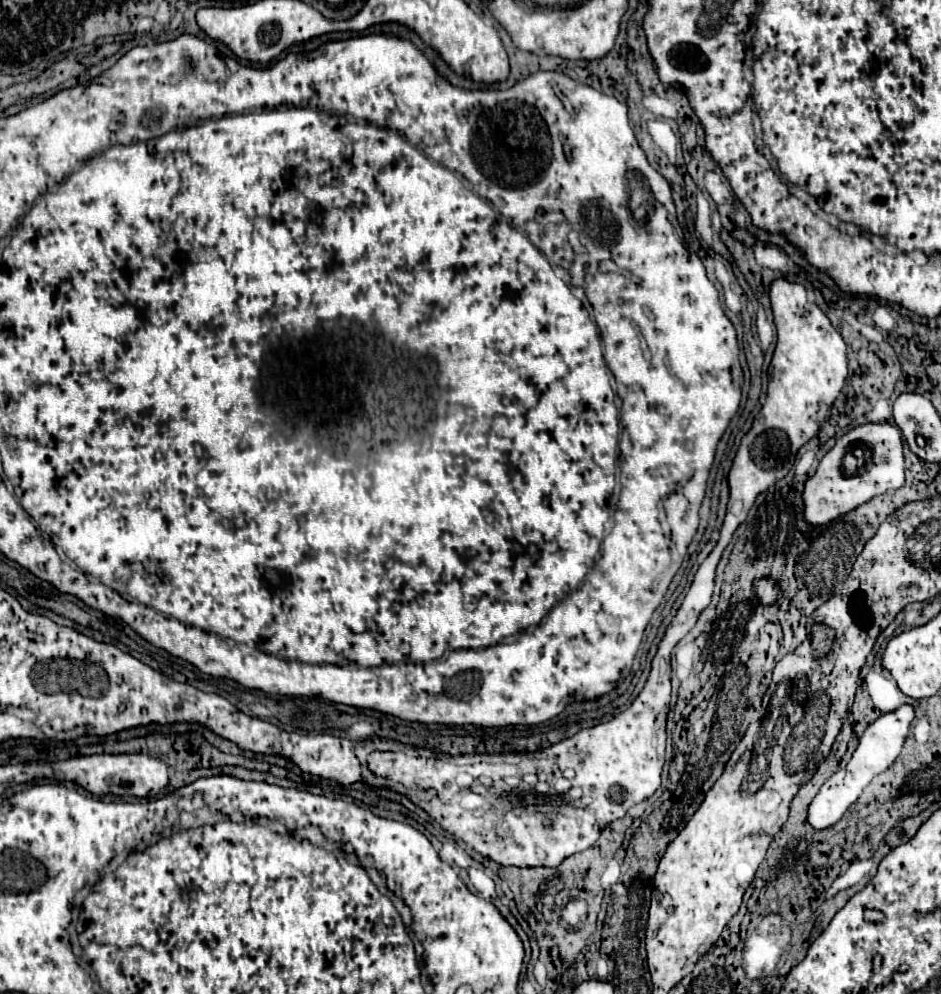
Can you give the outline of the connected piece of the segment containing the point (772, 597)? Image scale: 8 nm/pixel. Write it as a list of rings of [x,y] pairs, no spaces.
[[[760,579],[760,581],[756,583],[754,589],[756,589],[756,593],[758,593],[758,597],[760,597],[760,601],[762,601],[764,605],[776,603],[778,593],[780,593],[778,585],[776,585],[774,581],[770,581],[770,579]]]

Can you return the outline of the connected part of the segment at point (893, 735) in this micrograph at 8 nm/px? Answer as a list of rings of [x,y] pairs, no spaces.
[[[906,703],[902,707],[898,707],[892,713],[884,713],[880,719],[876,719],[872,725],[868,725],[868,729],[862,735],[860,745],[856,747],[850,763],[836,771],[820,789],[820,793],[814,797],[814,801],[810,803],[810,811],[808,811],[808,821],[812,827],[816,829],[826,829],[830,825],[834,825],[844,813],[846,809],[862,795],[862,791],[868,787],[868,783],[882,771],[886,771],[894,759],[900,755],[902,745],[908,737],[908,729],[910,723],[914,721],[914,705]]]

